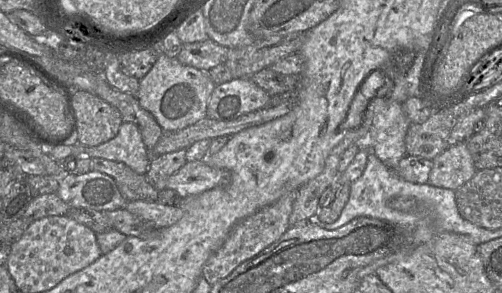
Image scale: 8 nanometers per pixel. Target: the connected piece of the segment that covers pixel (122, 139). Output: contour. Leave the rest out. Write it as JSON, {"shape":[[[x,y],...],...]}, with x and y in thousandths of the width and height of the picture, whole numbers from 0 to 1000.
{"shape":[[[245,413],[235,454],[223,474],[193,498],[171,498],[157,485],[145,495],[116,495],[98,505],[112,549],[124,549],[141,526],[167,526],[181,539],[245,553],[275,594],[291,594],[301,546],[301,519],[291,505],[275,430]]]}

